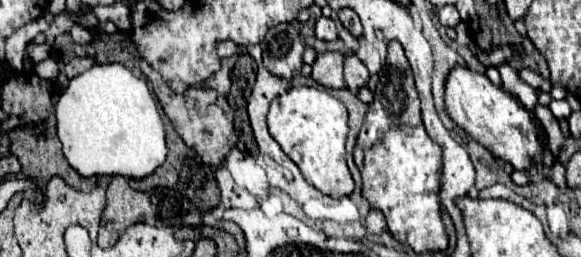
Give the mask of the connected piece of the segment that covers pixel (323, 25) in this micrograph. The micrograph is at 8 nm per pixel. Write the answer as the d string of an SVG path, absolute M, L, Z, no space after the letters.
M320 17L320 19L316 21L316 37L318 37L318 39L324 39L324 41L334 41L334 39L338 39L334 21L328 19L328 17Z

